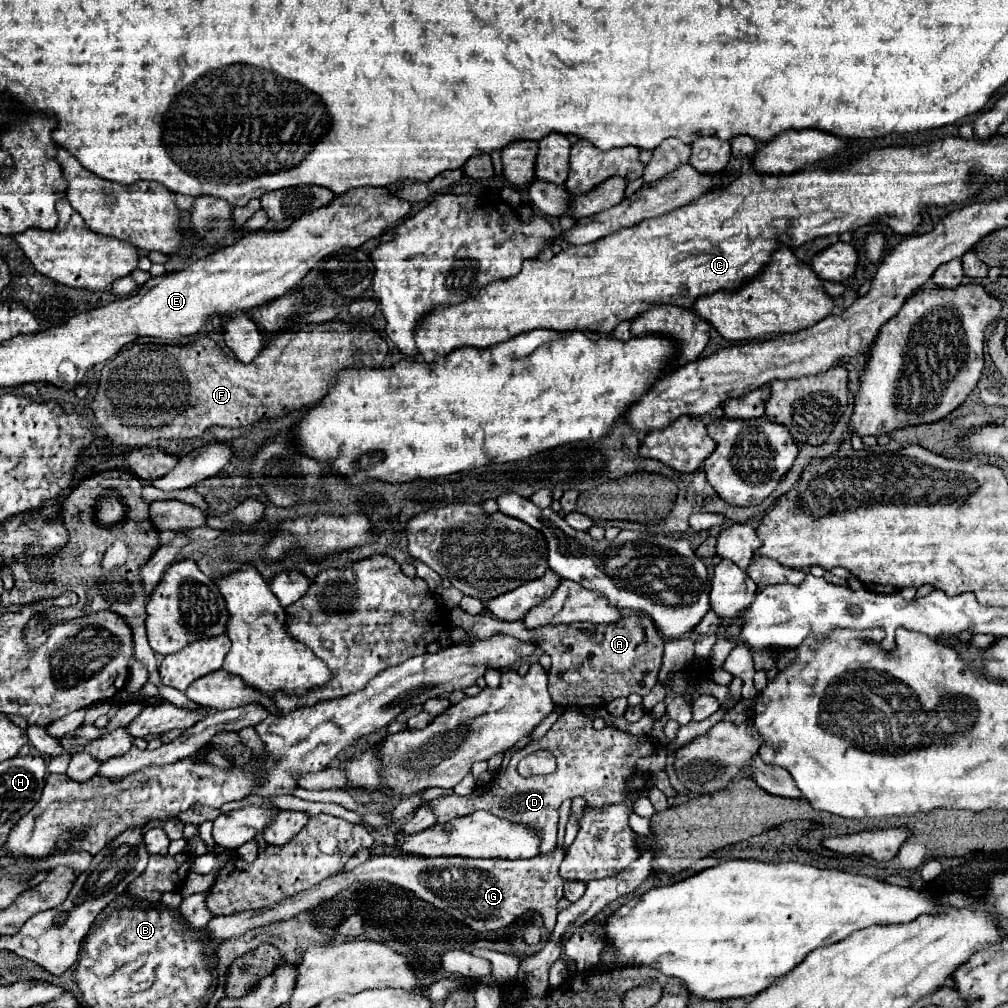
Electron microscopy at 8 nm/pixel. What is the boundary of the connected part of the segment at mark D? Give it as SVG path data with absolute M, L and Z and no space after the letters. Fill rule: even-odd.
M568 706L542 740L512 754L506 772L502 772L496 780L476 786L474 792L468 796L452 794L436 798L430 802L430 806L438 822L448 822L456 816L468 816L476 810L486 810L494 816L518 824L532 824L532 828L540 828L540 854L548 854L554 850L554 828L558 826L558 808L564 800L584 798L588 808L620 804L628 798L628 782L646 776L646 772L638 770L636 762L640 758L652 756L654 752L656 746L650 742L648 736L634 736L614 726L606 726L598 732L592 728L590 716L586 716L576 706ZM536 750L550 750L556 756L556 772L546 776L522 778L516 772L516 764Z

